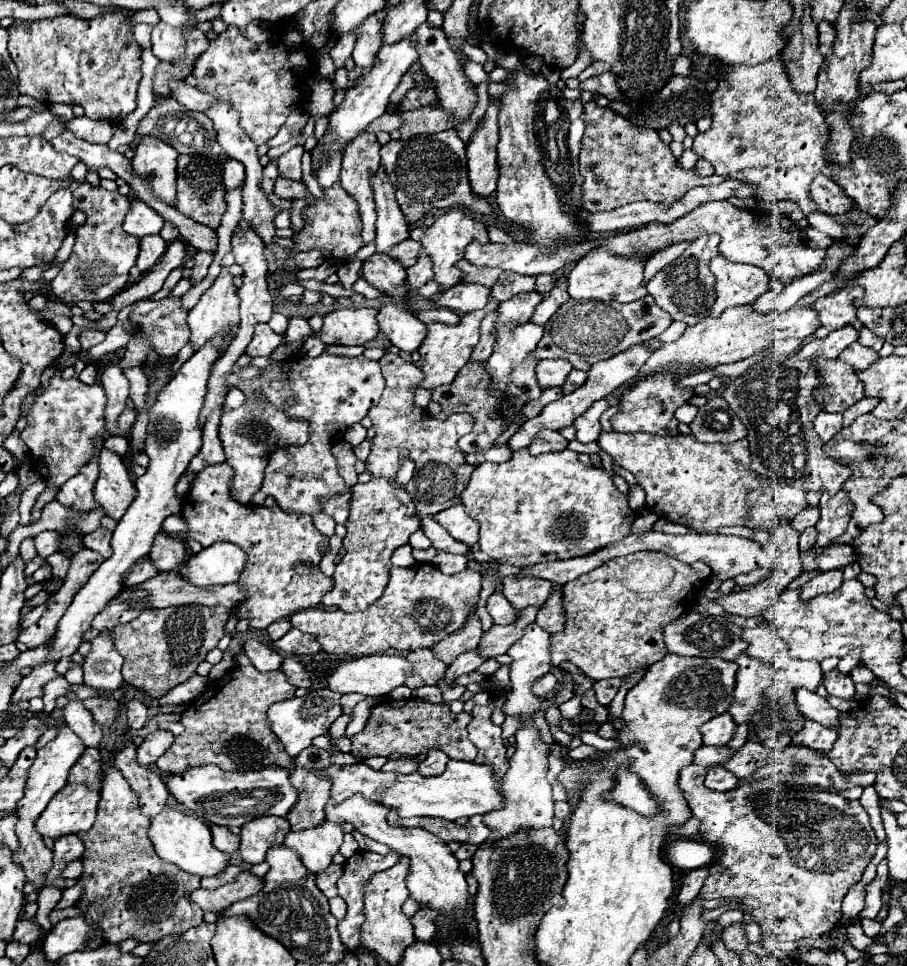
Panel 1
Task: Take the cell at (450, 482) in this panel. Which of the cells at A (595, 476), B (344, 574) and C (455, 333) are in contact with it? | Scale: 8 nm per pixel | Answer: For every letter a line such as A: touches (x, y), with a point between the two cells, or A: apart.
A: touches (467, 484)
B: touches (412, 502)
C: touches (420, 374)

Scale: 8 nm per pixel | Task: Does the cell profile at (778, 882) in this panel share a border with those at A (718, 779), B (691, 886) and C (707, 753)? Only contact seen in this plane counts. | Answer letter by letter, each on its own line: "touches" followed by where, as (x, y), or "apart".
A: touches (716, 789)
B: touches (704, 881)
C: touches (699, 764)

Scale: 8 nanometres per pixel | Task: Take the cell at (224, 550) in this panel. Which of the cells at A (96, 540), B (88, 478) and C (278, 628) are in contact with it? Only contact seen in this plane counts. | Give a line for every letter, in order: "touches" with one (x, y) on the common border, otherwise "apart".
A: apart
B: apart
C: apart

